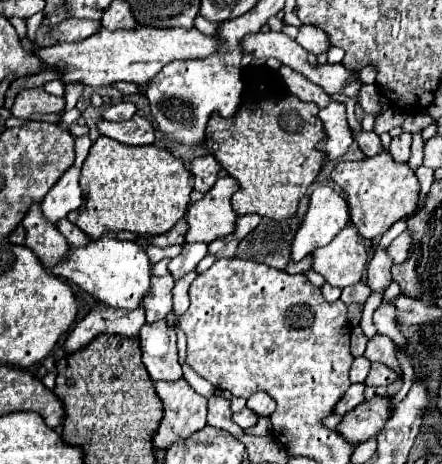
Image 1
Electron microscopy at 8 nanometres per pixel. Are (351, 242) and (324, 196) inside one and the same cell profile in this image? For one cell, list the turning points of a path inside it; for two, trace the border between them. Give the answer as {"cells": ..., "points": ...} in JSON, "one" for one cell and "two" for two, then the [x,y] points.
{"cells":"two","points":[[311,255],[315,249],[329,244],[336,237],[336,234],[350,223]]}

